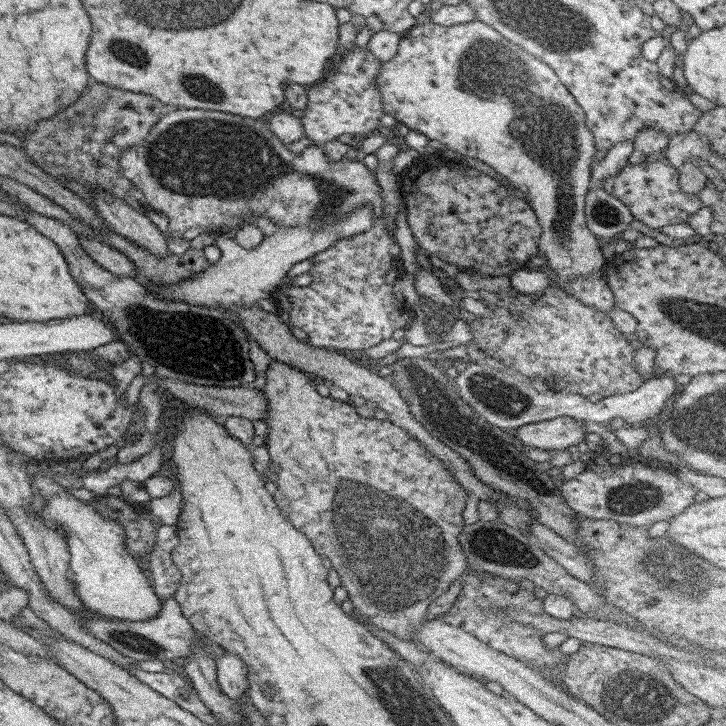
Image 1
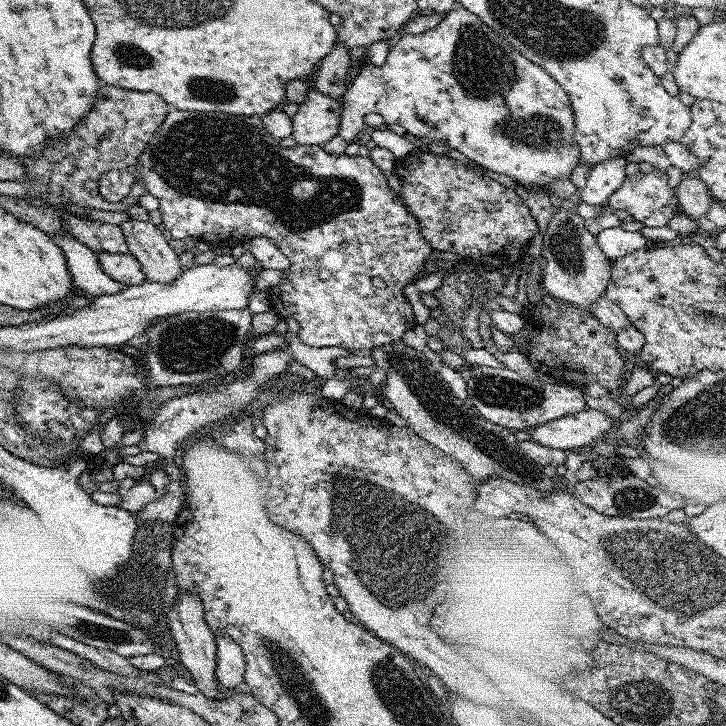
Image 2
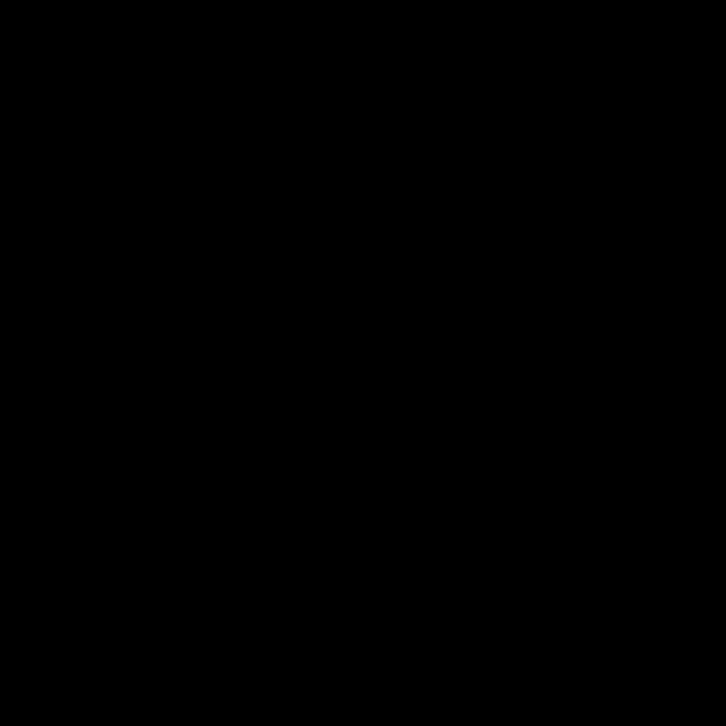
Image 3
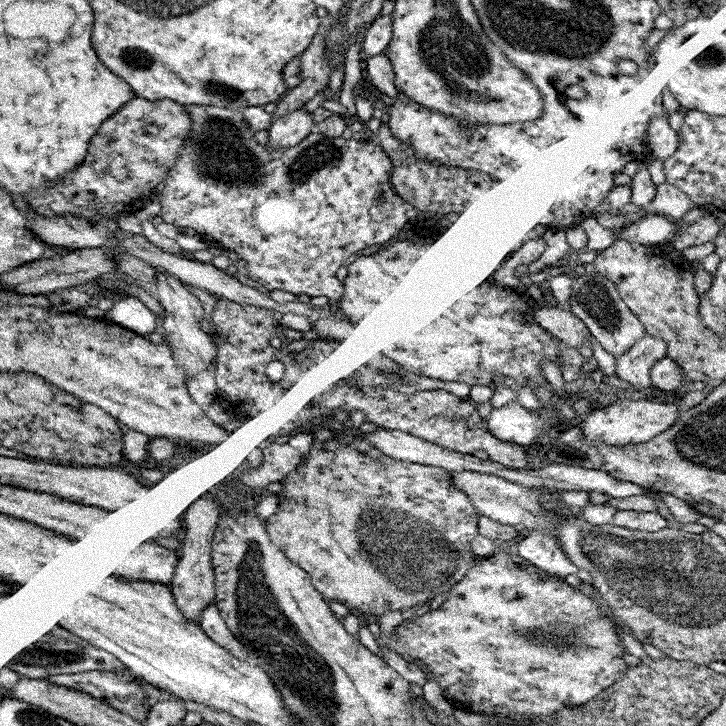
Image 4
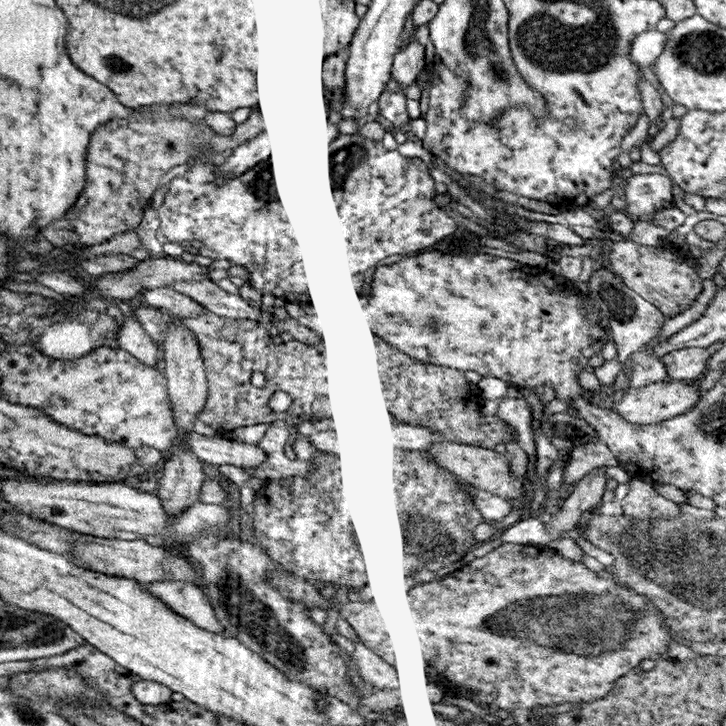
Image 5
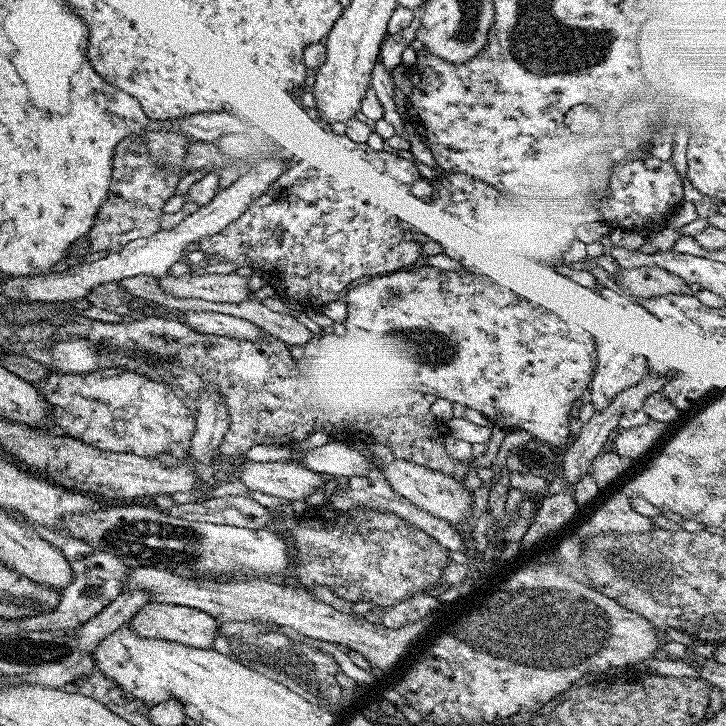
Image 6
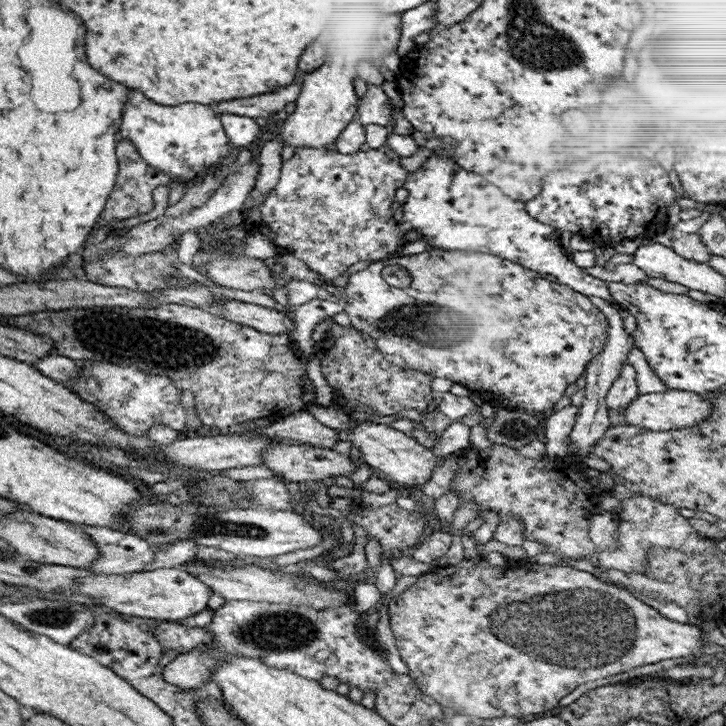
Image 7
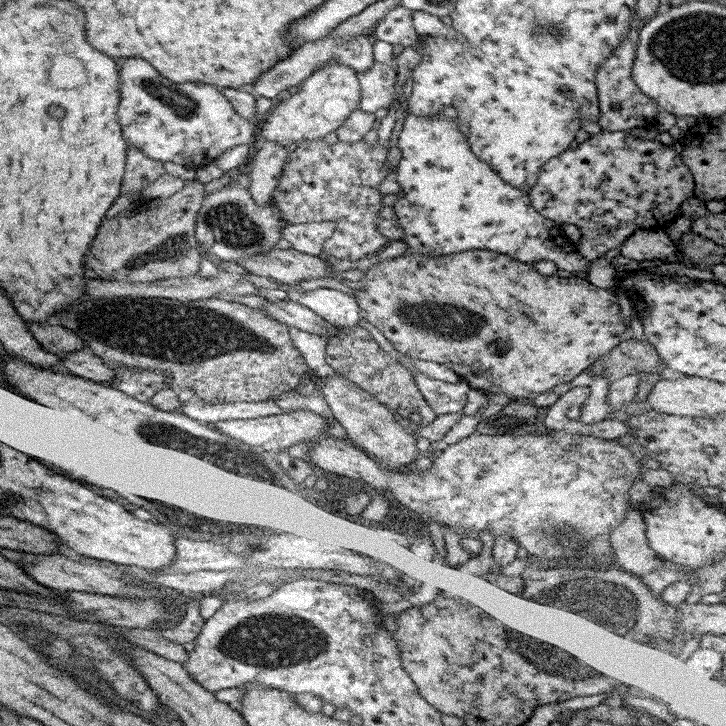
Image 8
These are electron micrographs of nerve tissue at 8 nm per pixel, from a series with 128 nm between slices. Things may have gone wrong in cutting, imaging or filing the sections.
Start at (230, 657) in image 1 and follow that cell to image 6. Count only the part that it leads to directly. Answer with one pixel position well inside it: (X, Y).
(195, 629)

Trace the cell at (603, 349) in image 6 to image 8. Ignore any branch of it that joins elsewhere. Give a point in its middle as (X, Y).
(594, 409)

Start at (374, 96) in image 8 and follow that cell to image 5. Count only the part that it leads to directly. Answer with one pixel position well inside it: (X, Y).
(407, 63)

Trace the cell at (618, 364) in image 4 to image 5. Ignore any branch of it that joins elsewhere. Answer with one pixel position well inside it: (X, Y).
(647, 369)

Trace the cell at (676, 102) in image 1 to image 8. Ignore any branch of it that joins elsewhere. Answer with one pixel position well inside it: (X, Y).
(535, 40)

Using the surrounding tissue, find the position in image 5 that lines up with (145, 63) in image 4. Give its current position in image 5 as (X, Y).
(119, 70)

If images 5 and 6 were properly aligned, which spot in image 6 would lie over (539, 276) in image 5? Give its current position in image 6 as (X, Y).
(518, 301)

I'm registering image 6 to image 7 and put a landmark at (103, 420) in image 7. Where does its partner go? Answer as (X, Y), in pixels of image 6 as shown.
(101, 436)

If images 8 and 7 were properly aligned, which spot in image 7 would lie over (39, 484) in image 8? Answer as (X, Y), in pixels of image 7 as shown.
(49, 460)

